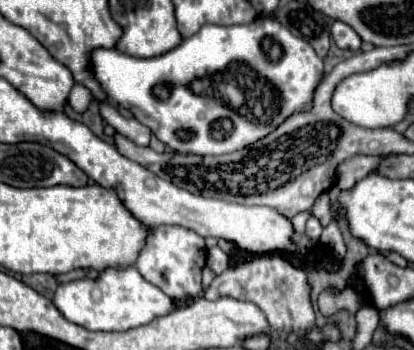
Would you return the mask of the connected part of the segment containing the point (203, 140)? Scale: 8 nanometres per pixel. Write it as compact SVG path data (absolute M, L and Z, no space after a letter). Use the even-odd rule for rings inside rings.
M257 17L249 25L203 25L199 33L183 39L179 47L151 59L137 59L117 49L95 49L91 53L91 69L109 101L129 109L137 121L147 125L151 133L173 151L201 157L227 155L249 147L275 131L291 115L311 111L315 89L323 79L323 59L315 53L315 49L269 17ZM225 85L237 85L241 89L243 97L239 103L225 99ZM225 119L231 121L229 133L223 127Z

